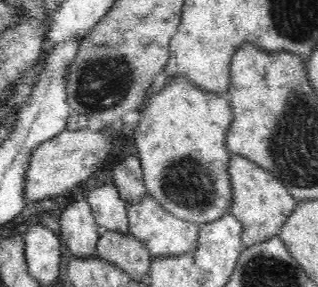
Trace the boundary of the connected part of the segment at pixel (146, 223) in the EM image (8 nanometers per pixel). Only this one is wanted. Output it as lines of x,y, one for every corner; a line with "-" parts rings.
145,195
138,201
129,203
126,201
126,213
128,216
128,229
147,249
153,257
165,255
178,255
189,251
196,251
198,243
198,224
184,221
167,212
152,195

